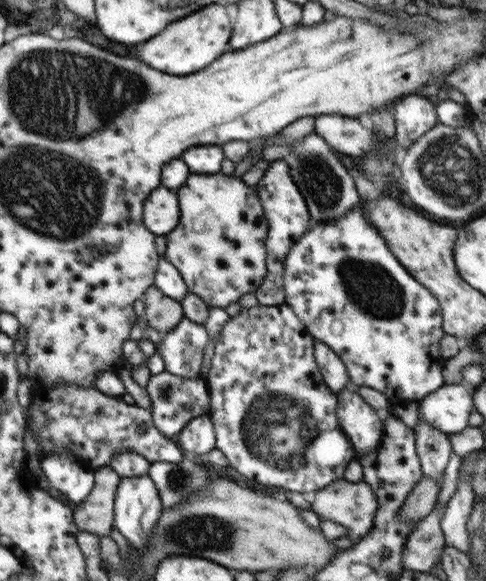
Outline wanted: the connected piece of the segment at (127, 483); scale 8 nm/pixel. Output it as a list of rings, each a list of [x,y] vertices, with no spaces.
[[[148,475],[122,478],[114,495],[114,527],[127,540],[129,546],[140,553],[153,535],[163,507],[155,482]]]

